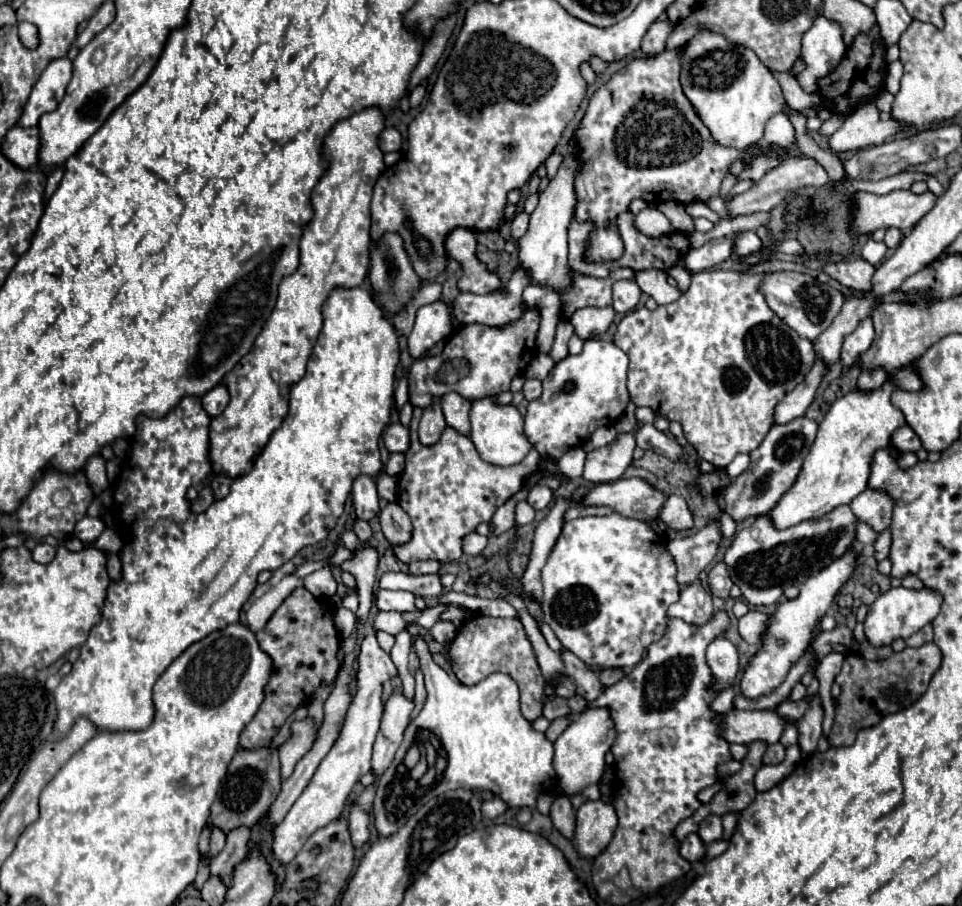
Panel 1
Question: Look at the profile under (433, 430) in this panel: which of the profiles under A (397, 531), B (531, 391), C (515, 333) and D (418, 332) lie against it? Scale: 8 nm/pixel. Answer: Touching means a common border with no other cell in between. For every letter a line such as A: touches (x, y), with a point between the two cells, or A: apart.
A: apart
B: apart
C: touches (431, 401)
D: apart

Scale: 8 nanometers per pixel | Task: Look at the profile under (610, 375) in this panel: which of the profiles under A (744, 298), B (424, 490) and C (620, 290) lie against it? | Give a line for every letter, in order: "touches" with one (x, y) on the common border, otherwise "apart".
A: touches (627, 366)
B: touches (537, 452)
C: apart

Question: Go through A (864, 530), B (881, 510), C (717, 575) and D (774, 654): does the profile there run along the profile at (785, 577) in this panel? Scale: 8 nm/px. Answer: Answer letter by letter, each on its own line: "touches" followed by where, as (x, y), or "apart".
A: touches (856, 533)
B: touches (853, 512)
C: touches (728, 570)
D: touches (826, 566)

